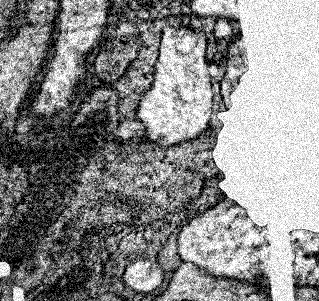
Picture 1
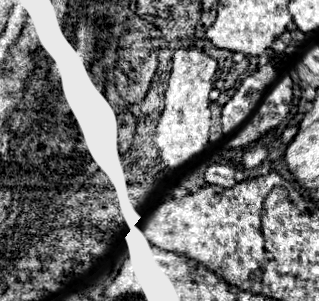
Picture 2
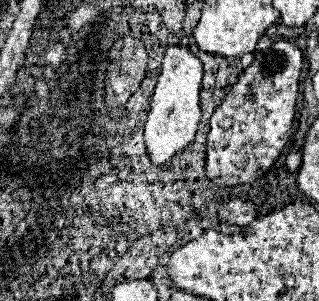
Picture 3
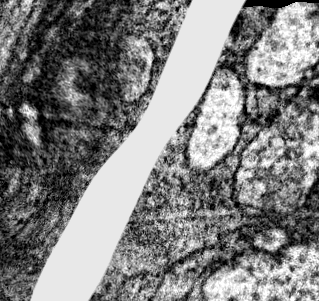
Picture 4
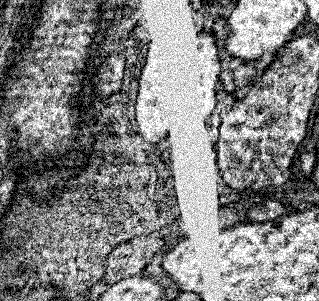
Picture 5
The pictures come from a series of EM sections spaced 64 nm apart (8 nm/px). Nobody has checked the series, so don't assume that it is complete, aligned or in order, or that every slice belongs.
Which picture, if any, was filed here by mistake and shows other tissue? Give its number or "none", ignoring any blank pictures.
none

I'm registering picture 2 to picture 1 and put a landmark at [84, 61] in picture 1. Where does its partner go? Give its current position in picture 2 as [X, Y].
[101, 75]

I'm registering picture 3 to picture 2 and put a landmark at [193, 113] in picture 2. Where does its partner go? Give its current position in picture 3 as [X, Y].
[181, 116]

